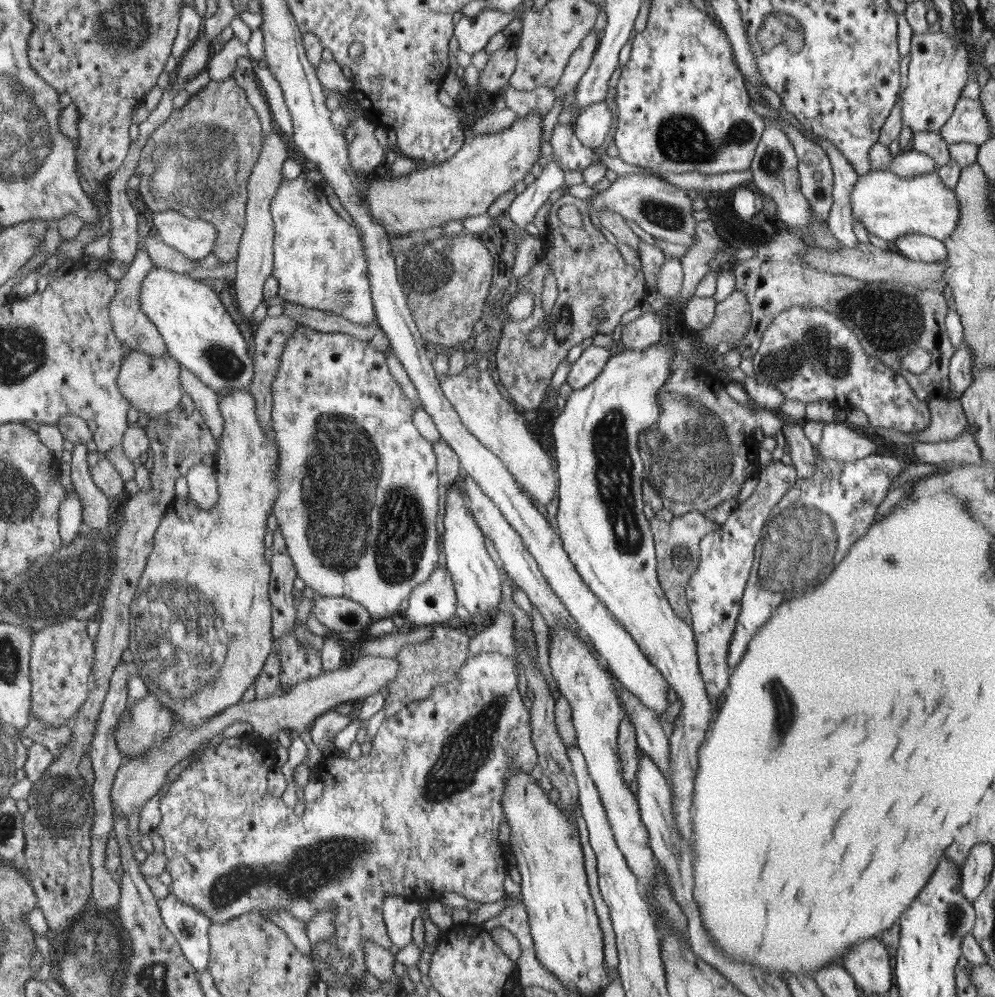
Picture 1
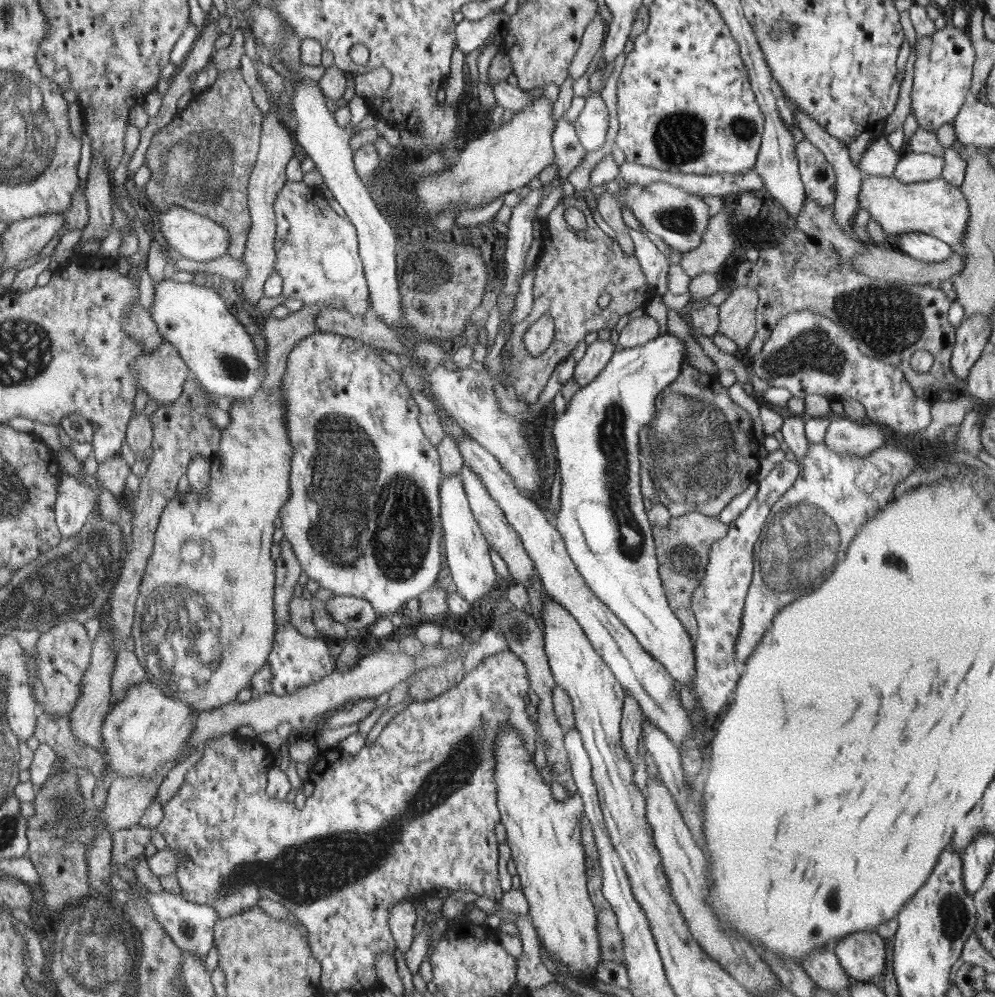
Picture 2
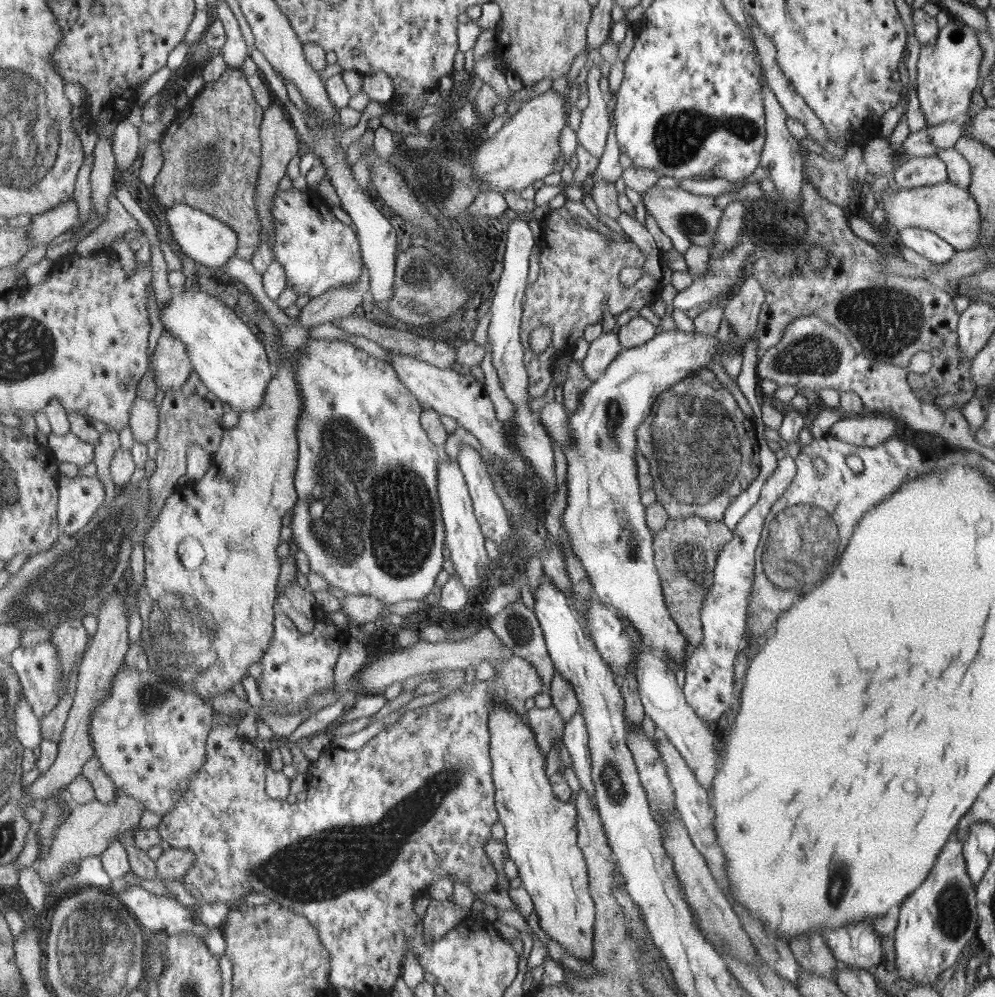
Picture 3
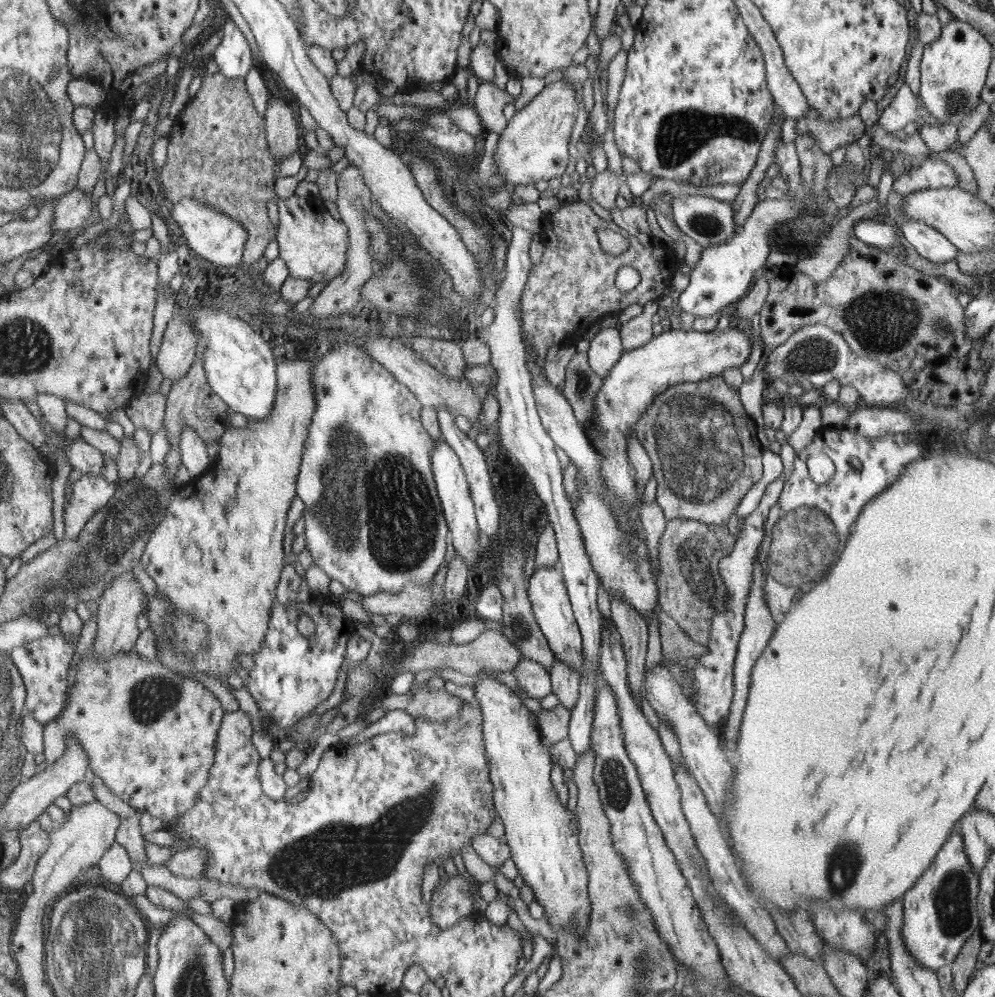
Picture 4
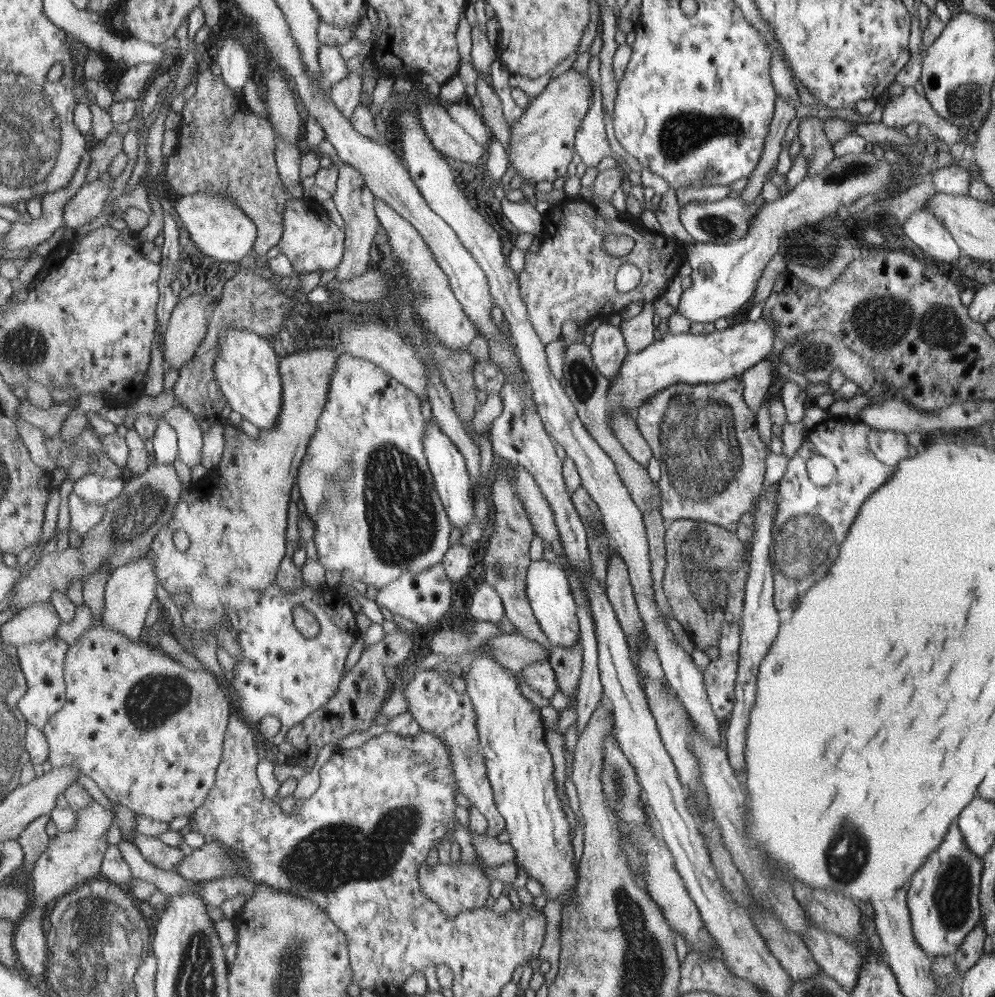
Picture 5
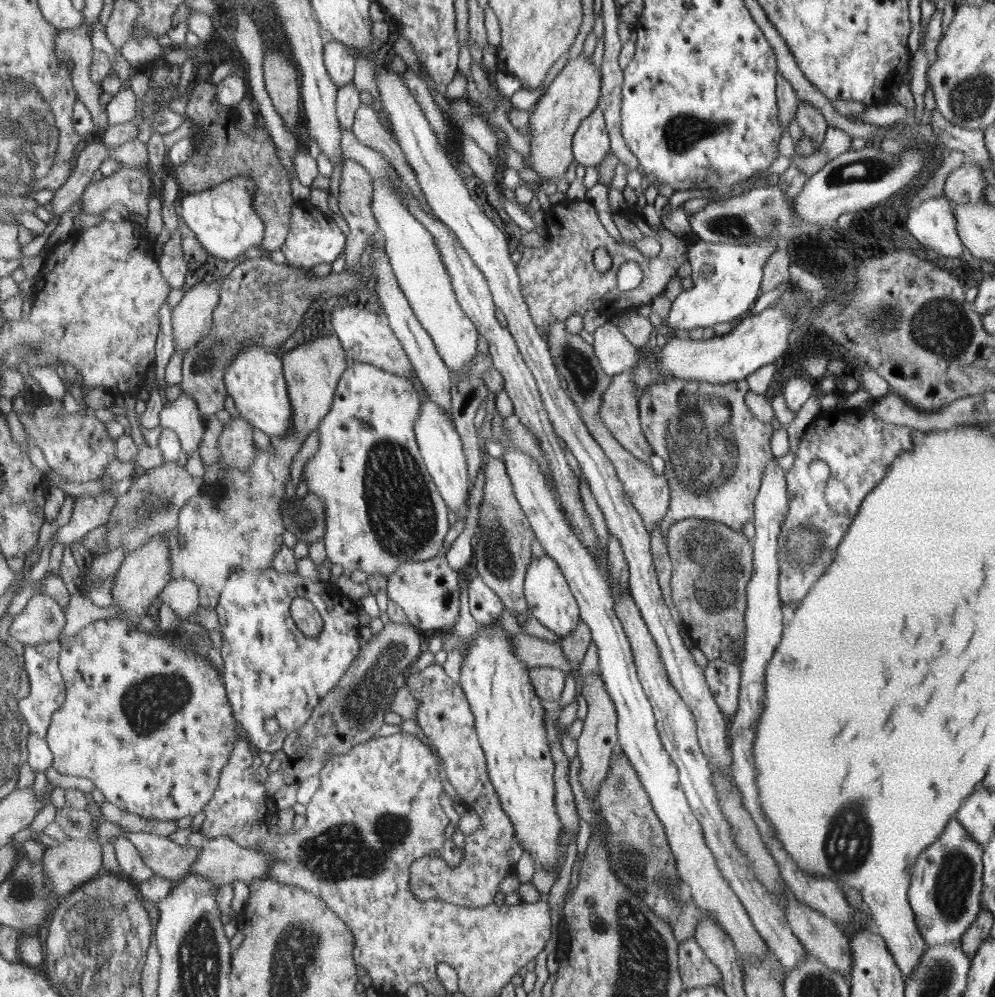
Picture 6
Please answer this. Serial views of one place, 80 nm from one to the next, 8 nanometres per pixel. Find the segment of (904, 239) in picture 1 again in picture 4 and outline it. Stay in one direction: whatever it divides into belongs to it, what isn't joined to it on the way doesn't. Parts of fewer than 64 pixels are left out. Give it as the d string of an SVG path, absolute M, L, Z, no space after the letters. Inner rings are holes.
M905 222L901 234L914 246L920 256L936 264L956 259L960 253L946 235L924 222Z

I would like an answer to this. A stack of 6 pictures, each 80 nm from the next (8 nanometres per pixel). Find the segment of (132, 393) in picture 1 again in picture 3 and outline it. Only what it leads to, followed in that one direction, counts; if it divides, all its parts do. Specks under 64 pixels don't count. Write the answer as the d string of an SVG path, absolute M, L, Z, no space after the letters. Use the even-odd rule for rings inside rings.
M166 330L158 339L152 366L158 389L163 390L165 394L179 389L194 371L186 343Z

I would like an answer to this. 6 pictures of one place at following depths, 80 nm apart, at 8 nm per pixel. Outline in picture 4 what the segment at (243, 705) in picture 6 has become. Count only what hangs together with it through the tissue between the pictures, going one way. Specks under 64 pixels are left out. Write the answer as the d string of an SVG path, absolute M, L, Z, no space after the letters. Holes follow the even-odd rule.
M313 594L310 601L283 605L274 602L270 609L270 630L262 642L262 650L252 654L254 666L248 672L246 687L261 714L271 716L278 728L290 730L293 724L311 714L323 701L338 690L338 676L348 640L356 632L356 625L347 619L339 600L328 595ZM300 613L308 615L316 624L314 636L305 638L296 628Z

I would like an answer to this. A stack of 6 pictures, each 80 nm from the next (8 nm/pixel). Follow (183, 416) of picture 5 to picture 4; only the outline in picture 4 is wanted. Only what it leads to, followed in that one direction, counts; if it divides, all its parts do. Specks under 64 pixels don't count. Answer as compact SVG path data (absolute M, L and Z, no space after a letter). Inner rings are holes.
M194 427L184 428L178 447L181 451L182 463L194 478L207 472L210 464L207 446Z

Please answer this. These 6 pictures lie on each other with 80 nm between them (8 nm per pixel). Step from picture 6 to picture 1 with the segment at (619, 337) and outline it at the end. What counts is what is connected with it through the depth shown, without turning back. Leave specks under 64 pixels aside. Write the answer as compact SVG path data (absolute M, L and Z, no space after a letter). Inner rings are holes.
M590 345L583 350L581 356L572 363L568 384L573 390L588 386L603 370L605 362L611 357L614 350L608 350L602 346Z

